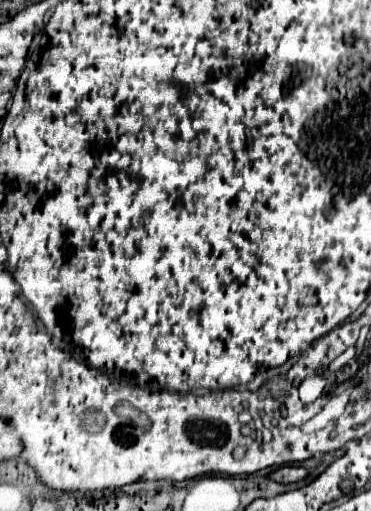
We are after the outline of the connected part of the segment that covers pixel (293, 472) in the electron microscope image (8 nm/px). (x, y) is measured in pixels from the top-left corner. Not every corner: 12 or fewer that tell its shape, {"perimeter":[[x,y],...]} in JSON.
{"perimeter":[[280,466],[268,478],[280,484],[302,480],[308,470],[302,466]]}

